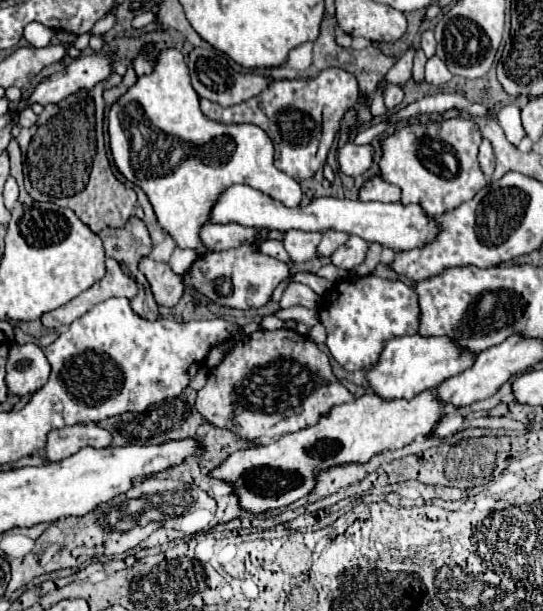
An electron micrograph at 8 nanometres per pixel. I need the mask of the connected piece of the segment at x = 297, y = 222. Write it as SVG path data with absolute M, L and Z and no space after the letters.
M234 185L224 195L220 195L218 203L212 207L212 223L240 223L246 227L272 227L278 231L328 231L328 227L336 231L344 231L348 235L358 235L370 243L380 243L382 247L390 247L392 251L410 251L416 247L424 247L432 243L438 233L440 225L430 217L420 205L410 203L364 203L364 201L348 201L348 199L334 199L334 197L320 197L310 201L306 207L298 205L294 209L284 207L280 201L248 187L248 185Z

